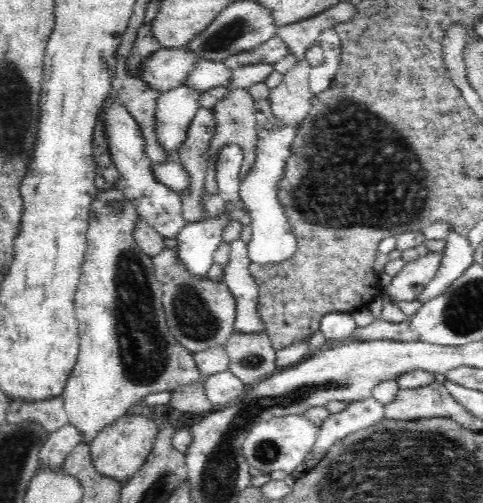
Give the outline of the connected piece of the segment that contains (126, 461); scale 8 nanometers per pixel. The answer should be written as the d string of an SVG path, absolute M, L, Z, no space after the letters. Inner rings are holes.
M134 413L121 416L113 424L103 428L90 444L90 453L97 474L114 480L117 484L125 484L147 462L147 456L153 452L157 434L158 425L153 419Z

